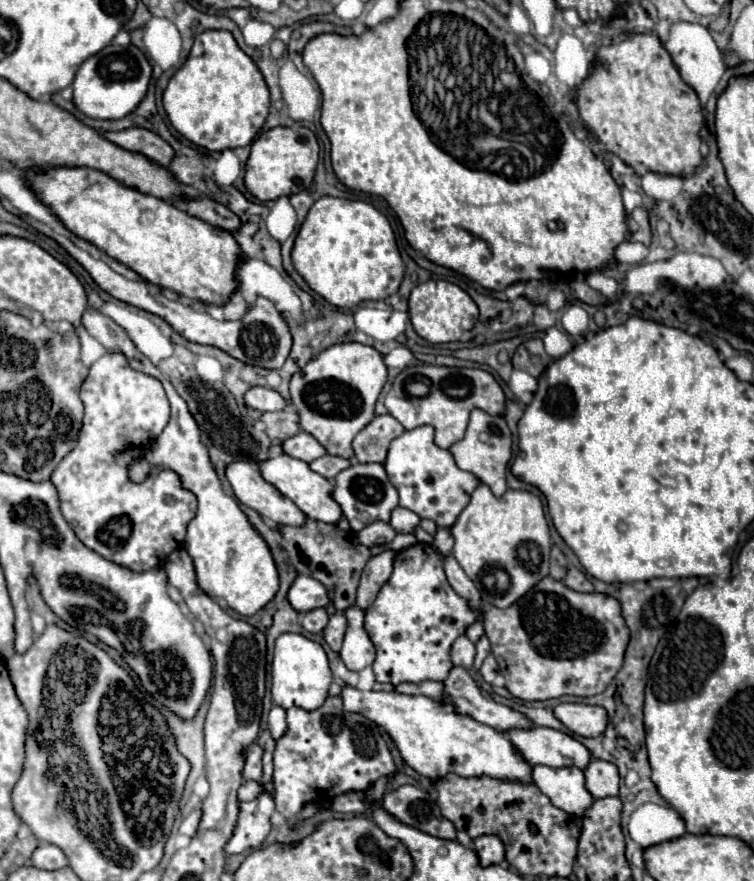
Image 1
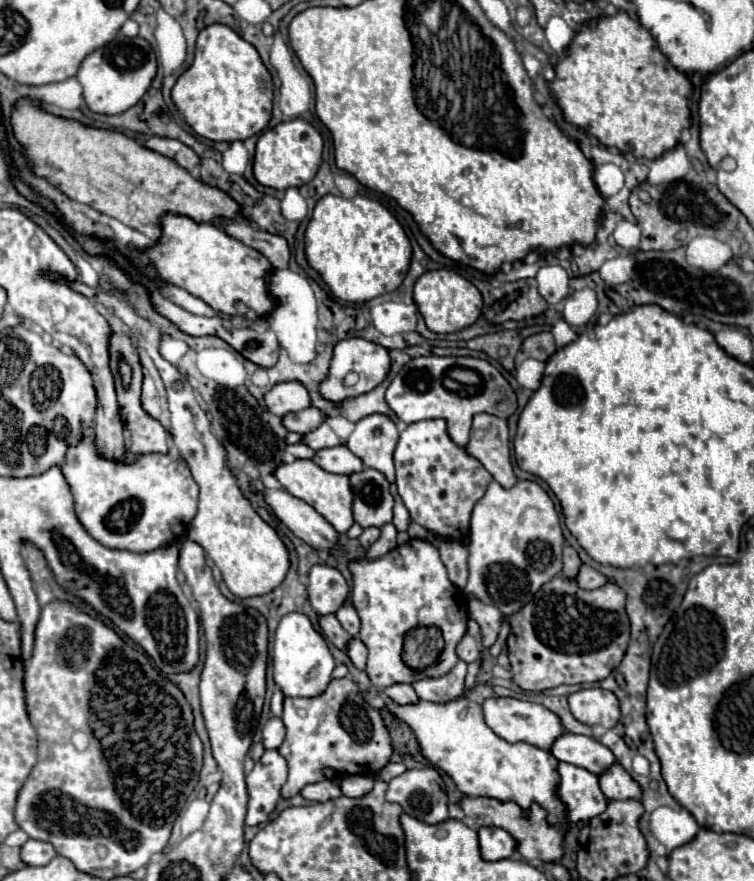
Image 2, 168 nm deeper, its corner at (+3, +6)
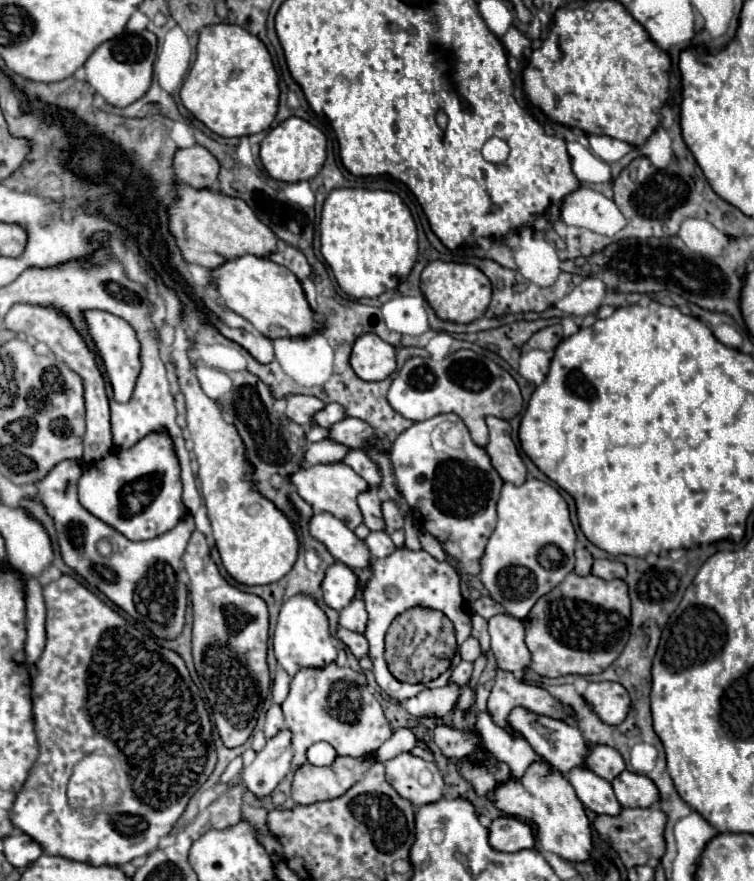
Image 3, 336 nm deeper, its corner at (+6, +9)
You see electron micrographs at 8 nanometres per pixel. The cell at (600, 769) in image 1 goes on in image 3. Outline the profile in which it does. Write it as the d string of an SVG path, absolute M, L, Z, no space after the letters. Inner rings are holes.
M622 771L612 781L612 789L622 807L650 807L658 801L658 789L654 783L638 773Z

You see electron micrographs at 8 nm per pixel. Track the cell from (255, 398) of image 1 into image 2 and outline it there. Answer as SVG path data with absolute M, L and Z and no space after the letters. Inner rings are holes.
M281 382L273 386L267 392L265 402L267 402L267 408L277 416L299 412L311 406L309 392L305 390L305 386L301 386L301 382Z

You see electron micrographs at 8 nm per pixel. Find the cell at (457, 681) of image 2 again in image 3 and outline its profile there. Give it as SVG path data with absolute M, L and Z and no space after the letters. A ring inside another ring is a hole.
M460 661L460 665L452 669L452 675L450 675L448 683L464 687L470 681L470 675L472 675L472 663L470 661Z

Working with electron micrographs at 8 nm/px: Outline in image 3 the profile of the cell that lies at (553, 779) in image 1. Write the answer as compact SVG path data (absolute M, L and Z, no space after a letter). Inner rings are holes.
M572 767L568 773L568 781L572 783L578 799L582 805L594 813L608 813L608 815L618 815L622 805L614 797L612 785L594 775L586 767Z

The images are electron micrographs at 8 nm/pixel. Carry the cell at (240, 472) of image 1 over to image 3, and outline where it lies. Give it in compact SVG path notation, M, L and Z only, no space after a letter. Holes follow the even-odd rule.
M324 511L312 513L312 517L308 521L308 529L310 529L310 535L318 543L322 543L336 561L340 561L352 569L366 567L370 563L370 551L364 545L364 541L358 539L334 515L324 513Z

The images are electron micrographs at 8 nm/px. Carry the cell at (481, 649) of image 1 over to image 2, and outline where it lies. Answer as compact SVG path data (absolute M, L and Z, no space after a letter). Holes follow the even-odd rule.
M469 598L467 606L469 606L469 618L477 620L477 624L481 626L483 648L491 648L497 642L499 632L501 632L501 624L503 624L501 612L493 606L479 602L477 598Z

